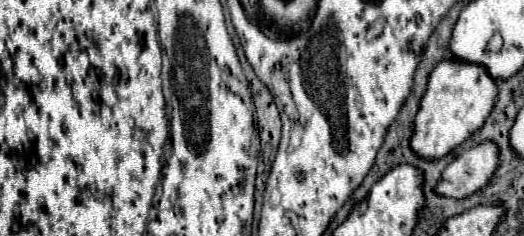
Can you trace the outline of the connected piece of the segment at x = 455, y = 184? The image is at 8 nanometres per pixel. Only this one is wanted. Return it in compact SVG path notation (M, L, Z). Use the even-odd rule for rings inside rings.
M496 143L476 145L462 155L458 155L452 163L442 171L442 179L434 191L442 197L464 199L478 189L482 189L498 167L498 147Z

